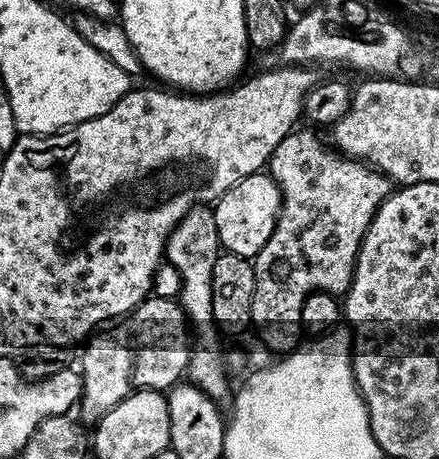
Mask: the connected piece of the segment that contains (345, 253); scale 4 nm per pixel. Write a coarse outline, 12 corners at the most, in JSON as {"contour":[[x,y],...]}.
{"contour":[[290,132],[252,327],[297,350],[302,307],[347,292],[387,175]]}

